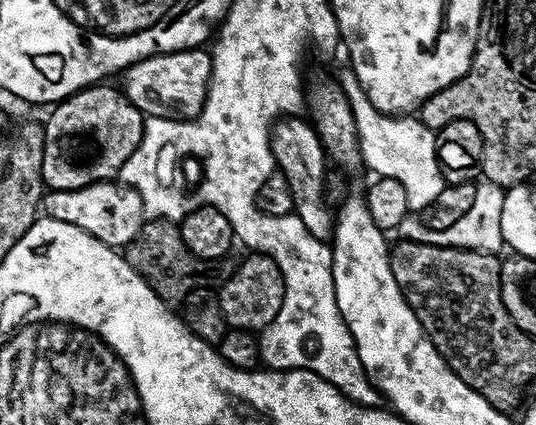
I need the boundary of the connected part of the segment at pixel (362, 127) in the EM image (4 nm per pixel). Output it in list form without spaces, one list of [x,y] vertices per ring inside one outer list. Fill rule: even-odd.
[[[348,66],[342,68],[339,83],[355,118],[360,163],[365,163],[371,171],[377,172],[373,174],[378,177],[395,178],[395,182],[399,182],[407,194],[410,209],[424,210],[431,202],[435,202],[447,183],[437,161],[436,131],[412,115],[375,110],[375,106],[371,106],[371,98],[367,98],[363,86],[355,78],[353,69]]]

